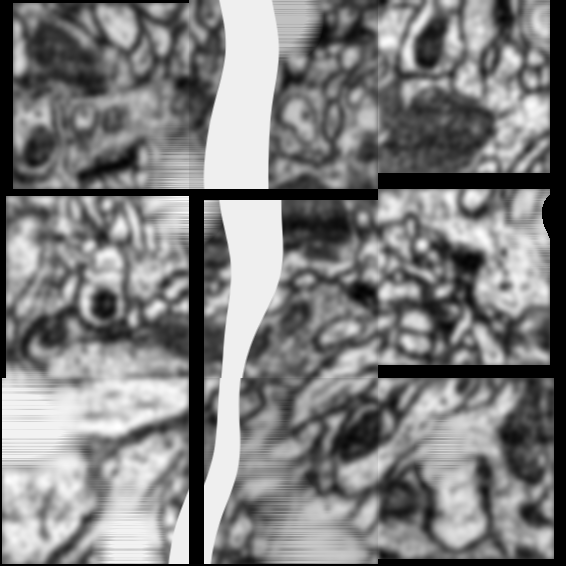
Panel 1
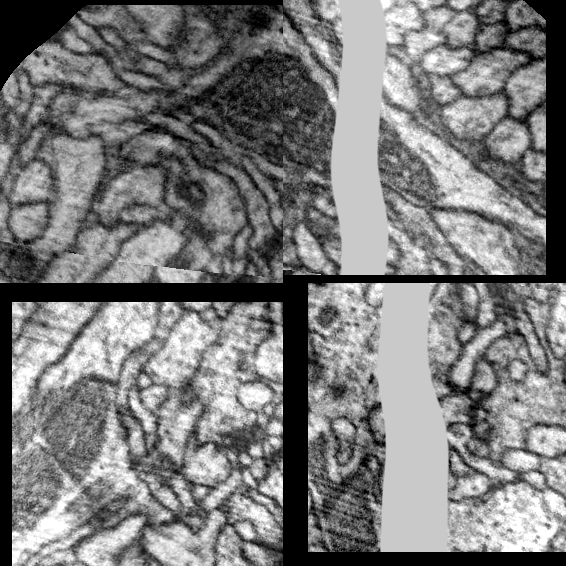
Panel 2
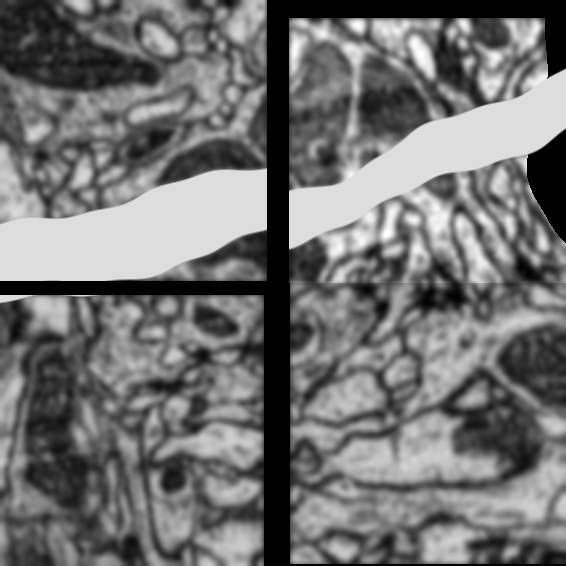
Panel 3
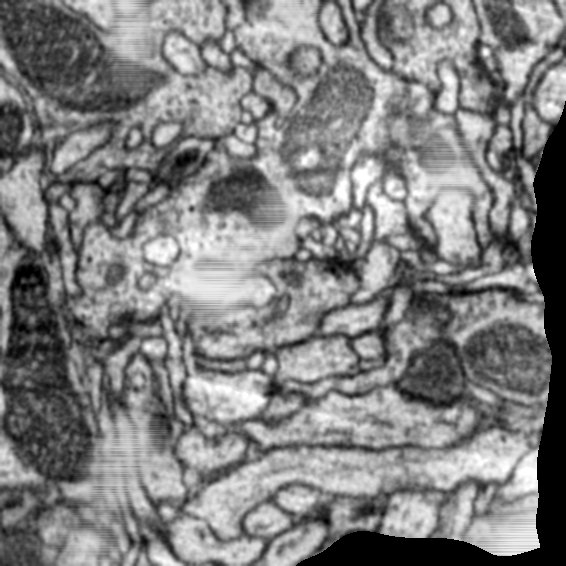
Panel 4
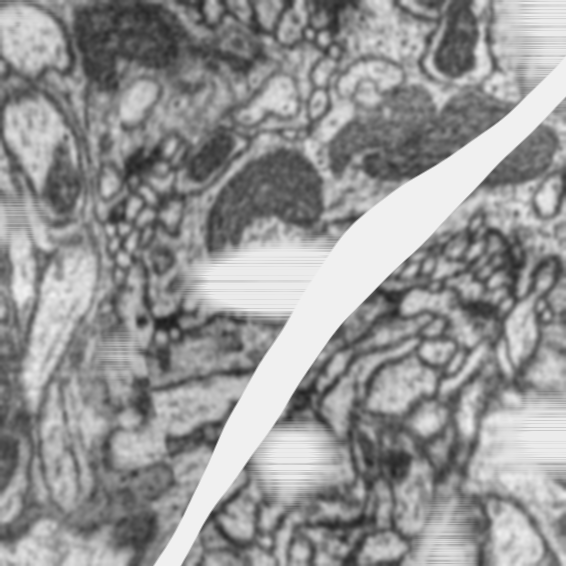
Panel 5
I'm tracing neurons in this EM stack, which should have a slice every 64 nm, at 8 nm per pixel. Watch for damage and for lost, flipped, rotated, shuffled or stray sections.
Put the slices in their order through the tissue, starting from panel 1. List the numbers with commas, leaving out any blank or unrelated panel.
1, 5, 3, 4, 2

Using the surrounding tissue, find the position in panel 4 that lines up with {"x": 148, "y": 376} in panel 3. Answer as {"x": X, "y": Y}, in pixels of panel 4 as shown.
{"x": 119, "y": 310}

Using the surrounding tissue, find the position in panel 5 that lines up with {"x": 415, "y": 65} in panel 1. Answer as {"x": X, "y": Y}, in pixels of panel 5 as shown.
{"x": 435, "y": 77}

